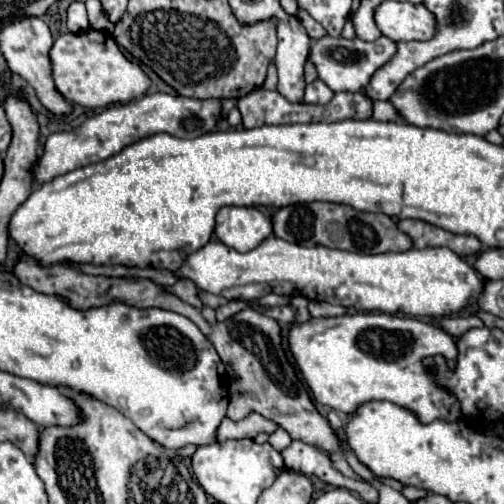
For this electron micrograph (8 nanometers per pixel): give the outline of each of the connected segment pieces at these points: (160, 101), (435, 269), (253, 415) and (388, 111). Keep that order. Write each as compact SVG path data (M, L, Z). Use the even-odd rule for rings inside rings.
M164 92L144 94L142 98L132 100L128 104L106 108L104 112L88 118L74 132L60 132L60 134L48 136L46 150L40 158L40 164L34 168L34 176L38 182L48 182L80 166L106 160L108 156L114 156L128 144L134 144L136 140L142 140L160 132L168 132L180 138L196 138L196 136L212 132L216 122L224 116L226 114L222 110L222 100L218 98L198 100L198 98L186 98L186 96L172 96Z
M268 236L260 246L248 252L238 252L220 240L210 240L198 252L188 254L182 266L174 272L178 280L192 280L196 288L220 294L228 300L254 300L262 298L268 292L288 294L288 296L306 296L310 300L324 300L330 304L344 306L358 312L388 312L388 314L408 314L414 318L444 318L472 306L484 284L478 278L476 270L466 264L458 254L448 248L424 248L424 250L406 250L406 252L386 252L386 254L356 254L348 250L334 250L324 246L300 246L276 236Z
M250 412L246 418L234 422L224 418L218 432L216 432L216 442L224 442L224 440L242 440L242 438L256 438L260 432L272 434L278 428L276 422L264 418L258 412Z
M380 100L372 102L372 118L374 120L400 120L400 116L396 116L396 110L392 108L392 104L380 102Z

